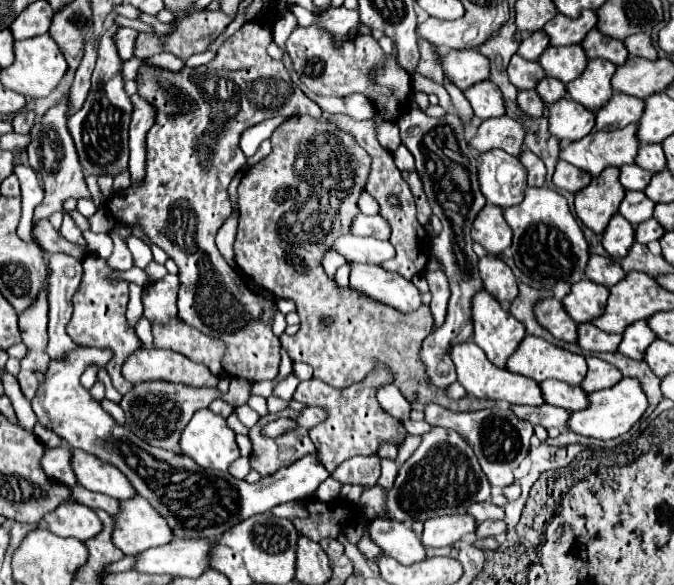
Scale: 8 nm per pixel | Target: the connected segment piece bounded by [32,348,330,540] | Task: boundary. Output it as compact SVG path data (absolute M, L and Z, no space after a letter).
M82 348L70 352L64 360L52 360L46 382L40 386L38 394L32 400L32 408L38 416L38 422L54 430L66 444L82 448L88 454L116 466L168 522L178 538L220 538L234 524L262 512L270 512L274 506L300 500L314 494L314 490L330 474L318 462L318 456L306 456L286 468L280 468L272 476L260 478L256 484L238 480L228 472L202 470L190 456L174 454L170 450L154 448L138 438L128 426L116 424L116 420L102 408L102 404L86 390L80 382L84 368L92 362L104 366L110 360L110 350Z

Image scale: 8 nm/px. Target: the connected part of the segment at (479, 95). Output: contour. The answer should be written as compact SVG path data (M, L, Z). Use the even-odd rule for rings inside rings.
M490 80L476 82L464 94L466 94L466 100L470 102L474 114L480 120L486 120L486 118L494 118L494 116L502 116L504 114L502 92L500 92L500 88L494 82L490 82Z

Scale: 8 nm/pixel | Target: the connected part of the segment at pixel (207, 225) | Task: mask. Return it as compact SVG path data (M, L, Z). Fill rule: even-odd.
M266 12L258 20L246 22L238 32L234 32L220 46L220 62L232 62L234 68L240 70L212 70L208 66L184 68L180 72L172 72L158 66L144 64L138 72L138 94L146 98L156 108L156 122L148 134L148 160L146 160L146 178L140 186L130 186L128 190L118 191L108 200L108 212L126 226L132 226L136 220L146 230L148 238L158 244L178 266L180 270L180 294L178 294L178 318L188 326L198 328L208 336L222 338L228 344L228 350L222 358L222 368L230 376L246 378L250 382L270 380L278 374L280 366L280 340L272 332L272 310L266 300L254 294L240 276L226 264L220 250L216 248L214 236L224 220L232 214L228 186L236 172L246 164L246 156L238 148L240 134L266 120L284 114L300 116L308 114L314 118L322 118L322 110L308 98L304 92L292 82L282 62L272 60L266 54L268 44L272 42L272 30L268 26L270 12ZM258 306L260 314L254 316L252 308Z

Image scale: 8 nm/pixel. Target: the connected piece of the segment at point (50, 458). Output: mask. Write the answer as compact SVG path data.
M66 444L58 448L48 448L40 458L40 466L48 478L54 478L56 482L62 482L66 486L76 484L74 472L70 468L70 450Z

